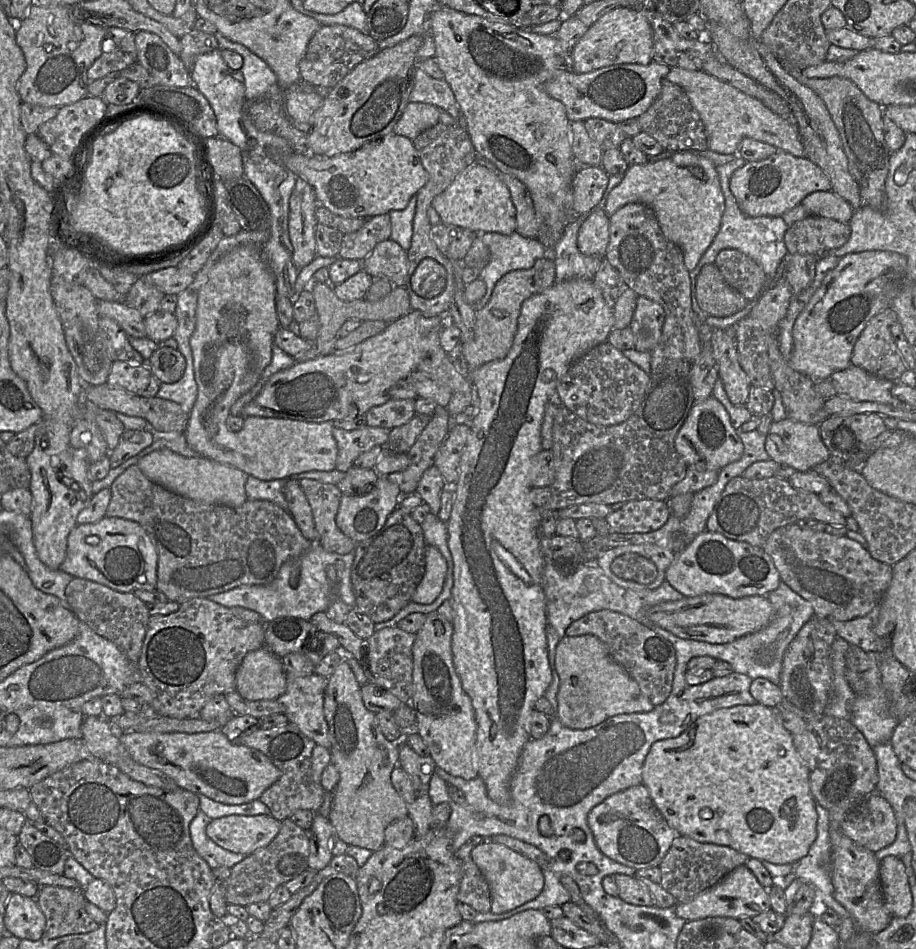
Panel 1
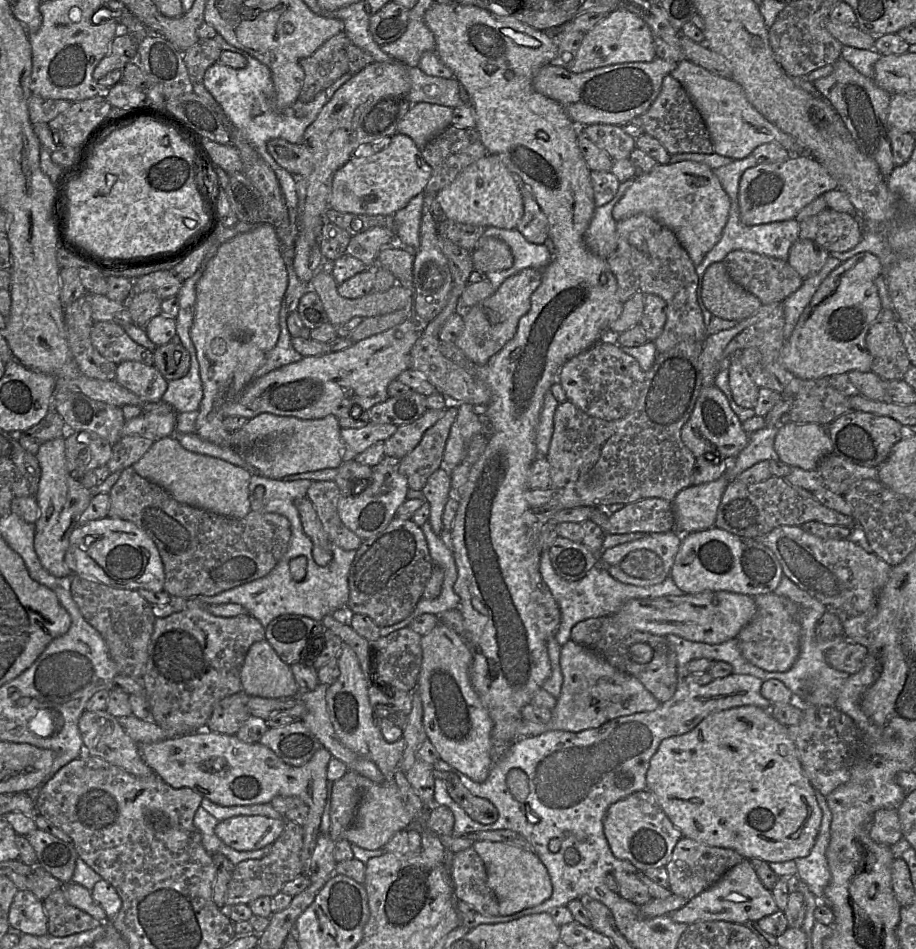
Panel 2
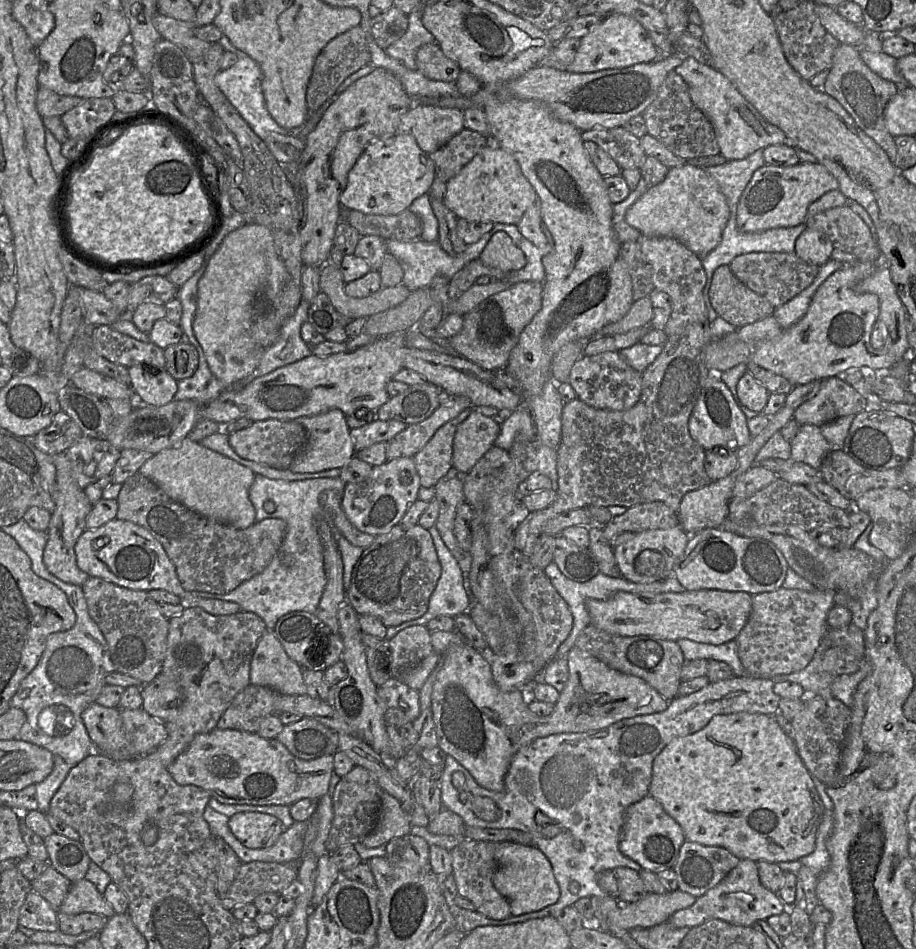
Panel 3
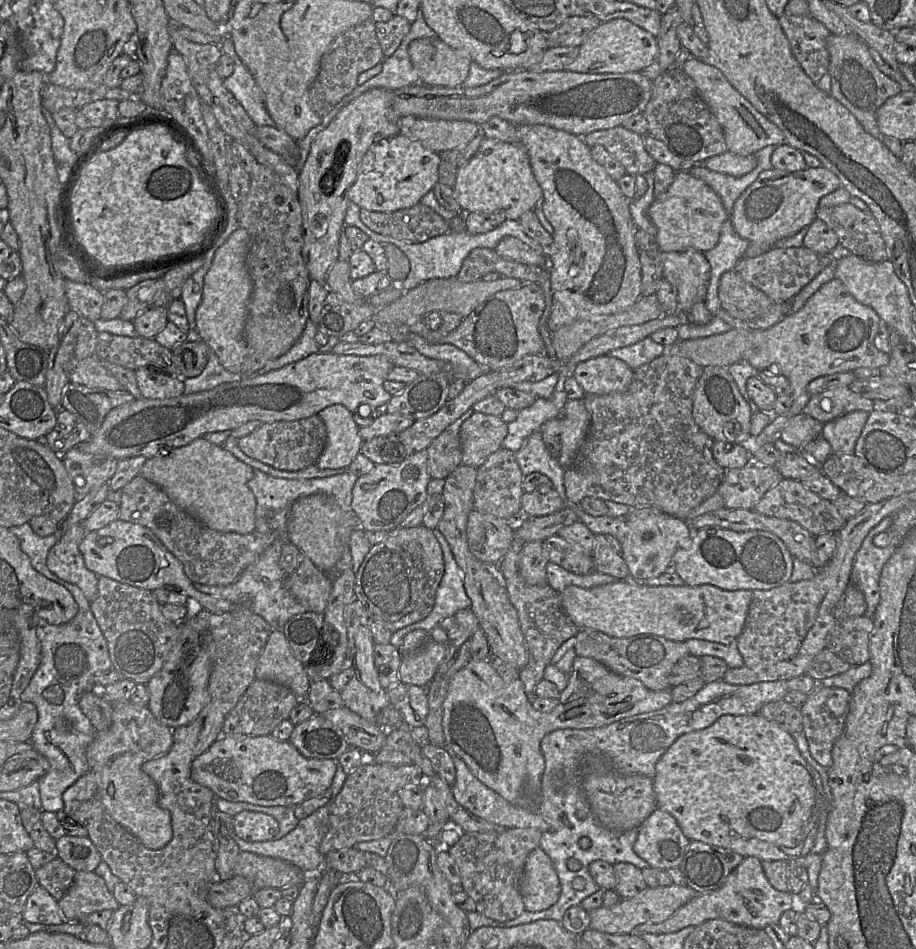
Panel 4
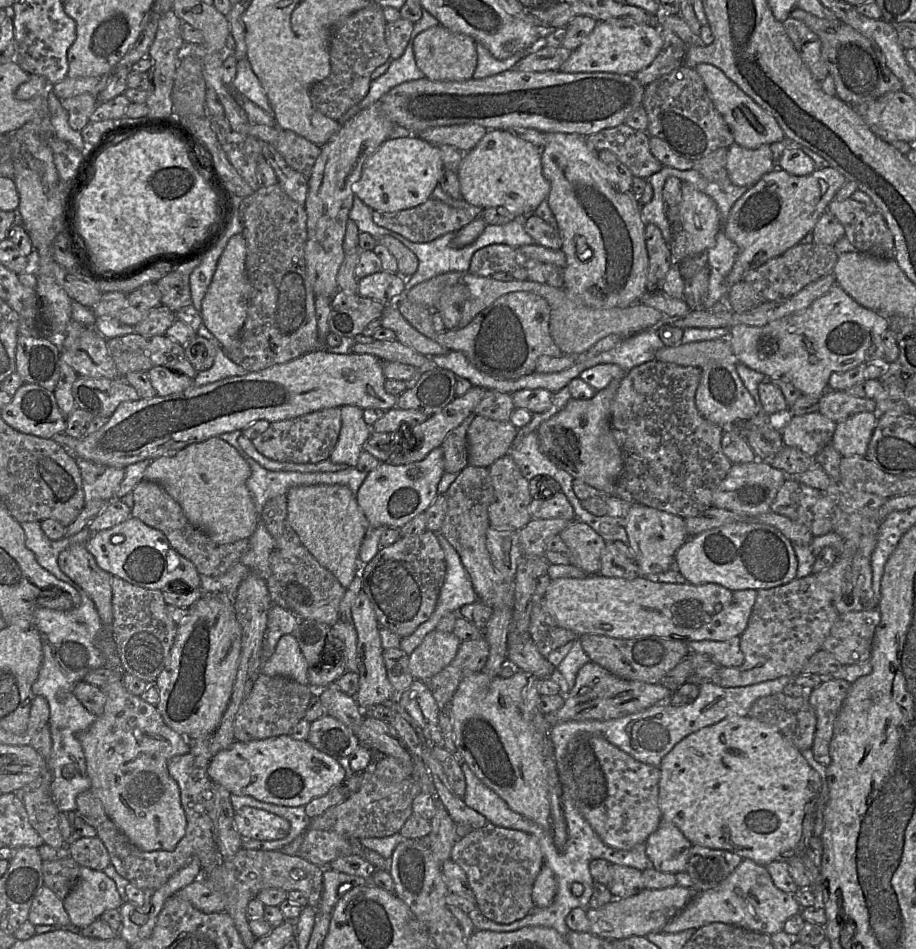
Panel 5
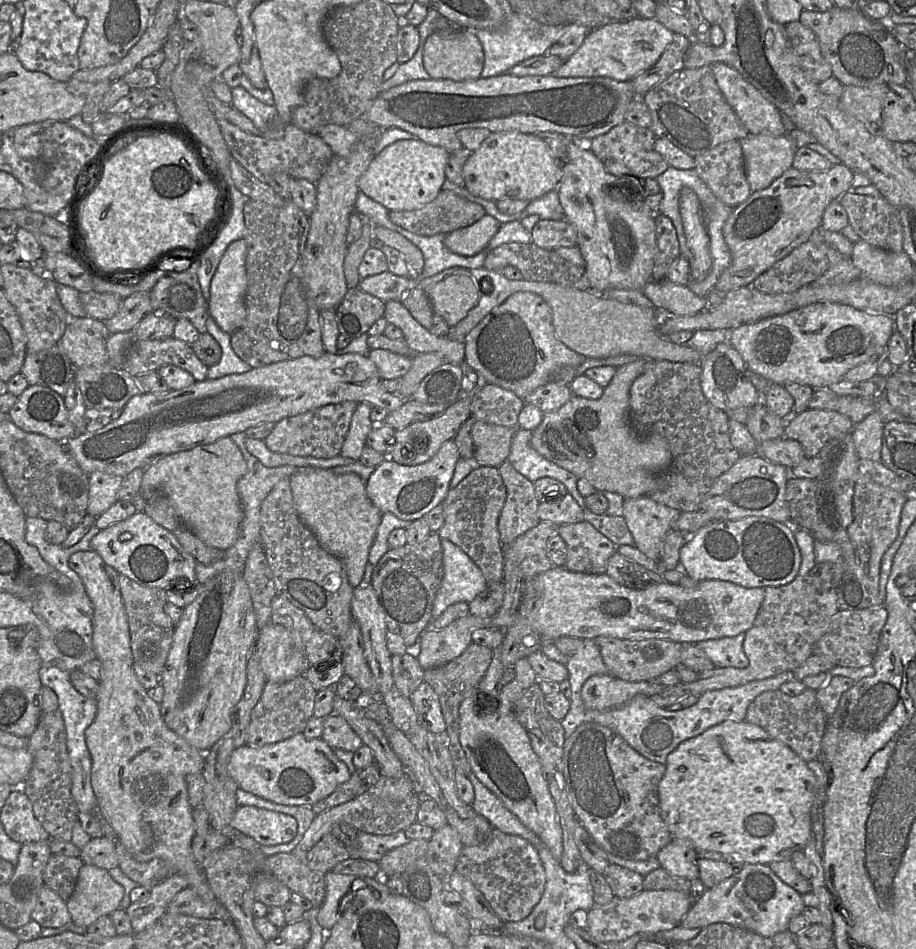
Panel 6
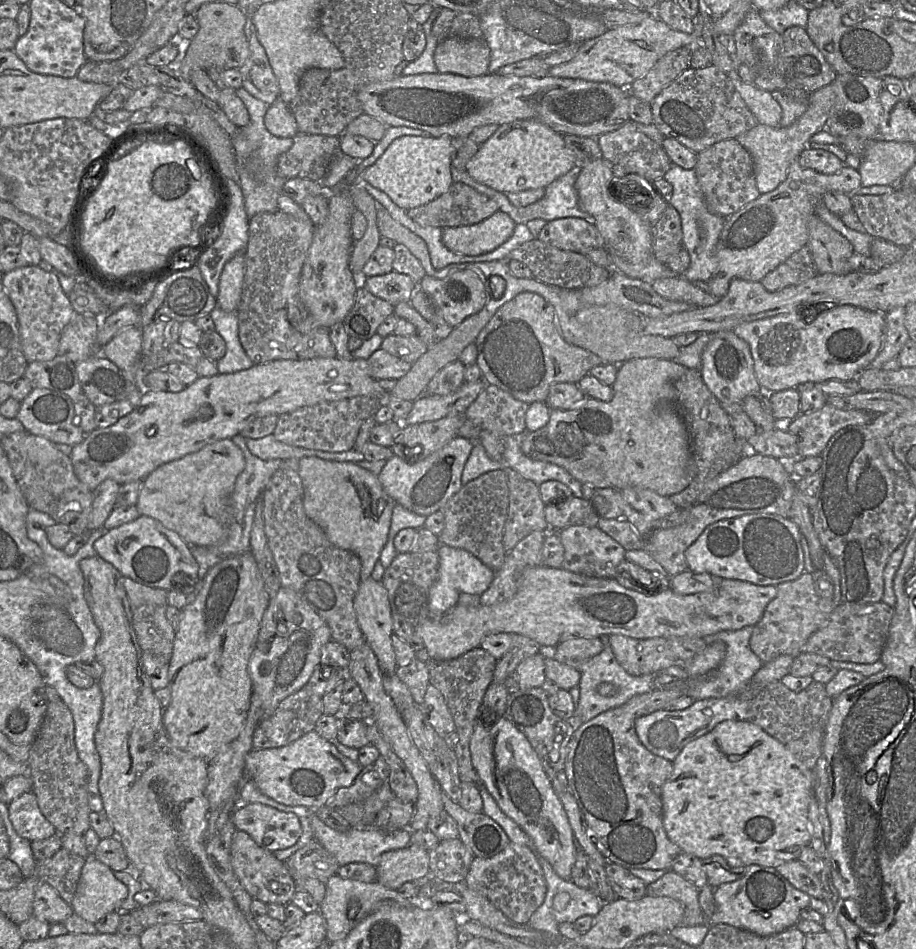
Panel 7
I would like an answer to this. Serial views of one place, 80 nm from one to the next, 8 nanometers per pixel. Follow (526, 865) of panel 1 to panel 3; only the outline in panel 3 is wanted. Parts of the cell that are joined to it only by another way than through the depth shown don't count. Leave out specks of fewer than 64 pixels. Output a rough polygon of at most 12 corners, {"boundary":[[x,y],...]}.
{"boundary":[[494,843],[492,882],[512,916],[559,899],[535,845]]}

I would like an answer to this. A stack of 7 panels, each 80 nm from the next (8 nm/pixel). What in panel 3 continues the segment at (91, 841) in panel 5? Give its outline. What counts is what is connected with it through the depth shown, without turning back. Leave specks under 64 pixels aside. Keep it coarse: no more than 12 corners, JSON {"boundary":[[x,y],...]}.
{"boundary":[[44,838],[52,866],[72,883],[85,877],[91,859],[80,840]]}

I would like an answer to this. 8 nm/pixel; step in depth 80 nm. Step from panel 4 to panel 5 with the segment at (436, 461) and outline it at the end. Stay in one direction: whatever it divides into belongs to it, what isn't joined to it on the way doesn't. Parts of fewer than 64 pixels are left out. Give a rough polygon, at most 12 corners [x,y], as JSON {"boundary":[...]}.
{"boundary":[[471,413],[441,444],[445,473],[468,465]]}

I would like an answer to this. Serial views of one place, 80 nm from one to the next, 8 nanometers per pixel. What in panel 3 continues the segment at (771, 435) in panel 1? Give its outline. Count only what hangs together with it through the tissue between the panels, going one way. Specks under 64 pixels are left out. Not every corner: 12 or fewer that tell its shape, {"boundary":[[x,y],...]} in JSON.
{"boundary":[[800,426],[792,461],[815,469],[834,449],[820,427]]}

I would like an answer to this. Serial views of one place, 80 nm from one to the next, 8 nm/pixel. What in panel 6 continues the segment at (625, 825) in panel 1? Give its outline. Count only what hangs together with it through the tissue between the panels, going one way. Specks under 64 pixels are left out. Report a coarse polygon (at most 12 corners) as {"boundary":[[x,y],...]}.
{"boundary":[[673,838],[656,855],[668,873],[699,878],[697,851]]}

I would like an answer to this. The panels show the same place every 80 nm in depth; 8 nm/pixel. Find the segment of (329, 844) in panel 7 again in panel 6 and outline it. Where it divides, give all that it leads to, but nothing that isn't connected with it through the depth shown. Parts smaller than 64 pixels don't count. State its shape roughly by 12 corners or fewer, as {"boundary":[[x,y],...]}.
{"boundary":[[357,831],[350,858],[379,862],[410,840],[404,831],[389,835]]}

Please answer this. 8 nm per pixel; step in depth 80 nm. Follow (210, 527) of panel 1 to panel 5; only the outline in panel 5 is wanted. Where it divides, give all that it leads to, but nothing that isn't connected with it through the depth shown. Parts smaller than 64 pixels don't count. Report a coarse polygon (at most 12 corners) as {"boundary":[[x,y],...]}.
{"boundary":[[157,482],[133,488],[131,517],[217,577],[240,562],[247,538],[214,542]]}

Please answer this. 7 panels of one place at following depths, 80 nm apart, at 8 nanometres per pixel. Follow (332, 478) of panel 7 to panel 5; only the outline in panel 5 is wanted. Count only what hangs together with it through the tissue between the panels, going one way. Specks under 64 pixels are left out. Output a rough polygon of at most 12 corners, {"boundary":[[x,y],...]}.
{"boundary":[[342,485],[292,487],[287,521],[347,588],[370,528]]}

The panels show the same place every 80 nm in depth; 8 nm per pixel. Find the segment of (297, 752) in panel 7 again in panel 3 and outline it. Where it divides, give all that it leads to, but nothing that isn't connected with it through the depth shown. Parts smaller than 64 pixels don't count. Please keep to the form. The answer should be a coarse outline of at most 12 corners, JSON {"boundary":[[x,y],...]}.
{"boundary":[[215,728],[169,772],[223,804],[318,801],[333,755]]}

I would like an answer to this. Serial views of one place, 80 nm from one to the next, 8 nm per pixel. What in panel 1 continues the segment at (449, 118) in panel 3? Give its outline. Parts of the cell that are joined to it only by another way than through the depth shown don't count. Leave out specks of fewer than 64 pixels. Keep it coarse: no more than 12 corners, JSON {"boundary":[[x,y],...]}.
{"boundary":[[409,102],[393,134],[414,140],[439,123],[440,108]]}

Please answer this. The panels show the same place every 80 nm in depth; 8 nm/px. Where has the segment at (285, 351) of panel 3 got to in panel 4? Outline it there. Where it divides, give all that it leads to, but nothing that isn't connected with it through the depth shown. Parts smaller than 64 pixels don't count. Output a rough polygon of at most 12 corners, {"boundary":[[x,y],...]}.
{"boundary":[[309,319],[301,337],[285,354],[269,360],[244,379],[280,369],[319,352],[316,323]]}

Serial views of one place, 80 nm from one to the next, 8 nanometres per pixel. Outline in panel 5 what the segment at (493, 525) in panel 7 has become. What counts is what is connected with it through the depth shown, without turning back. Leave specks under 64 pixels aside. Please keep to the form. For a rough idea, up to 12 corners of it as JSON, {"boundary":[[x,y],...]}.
{"boundary":[[467,465],[443,495],[439,532],[478,600],[503,603],[486,548],[488,468]]}

